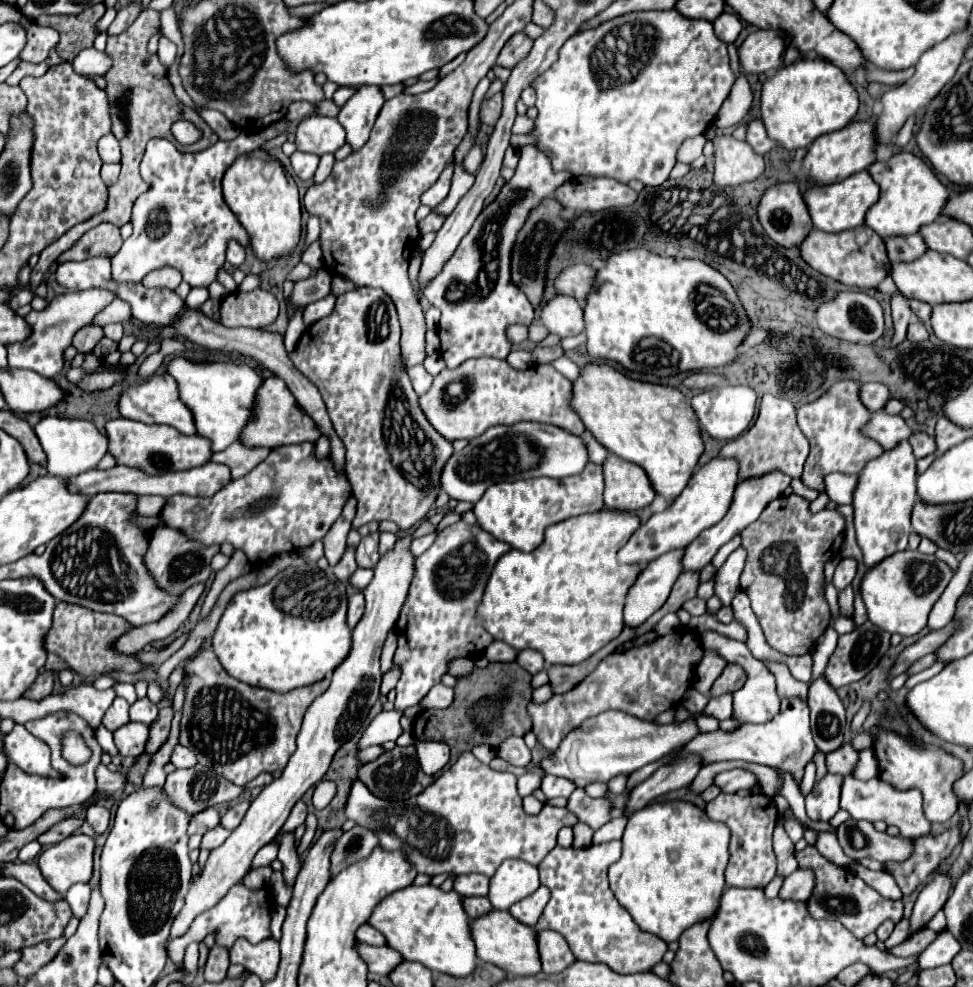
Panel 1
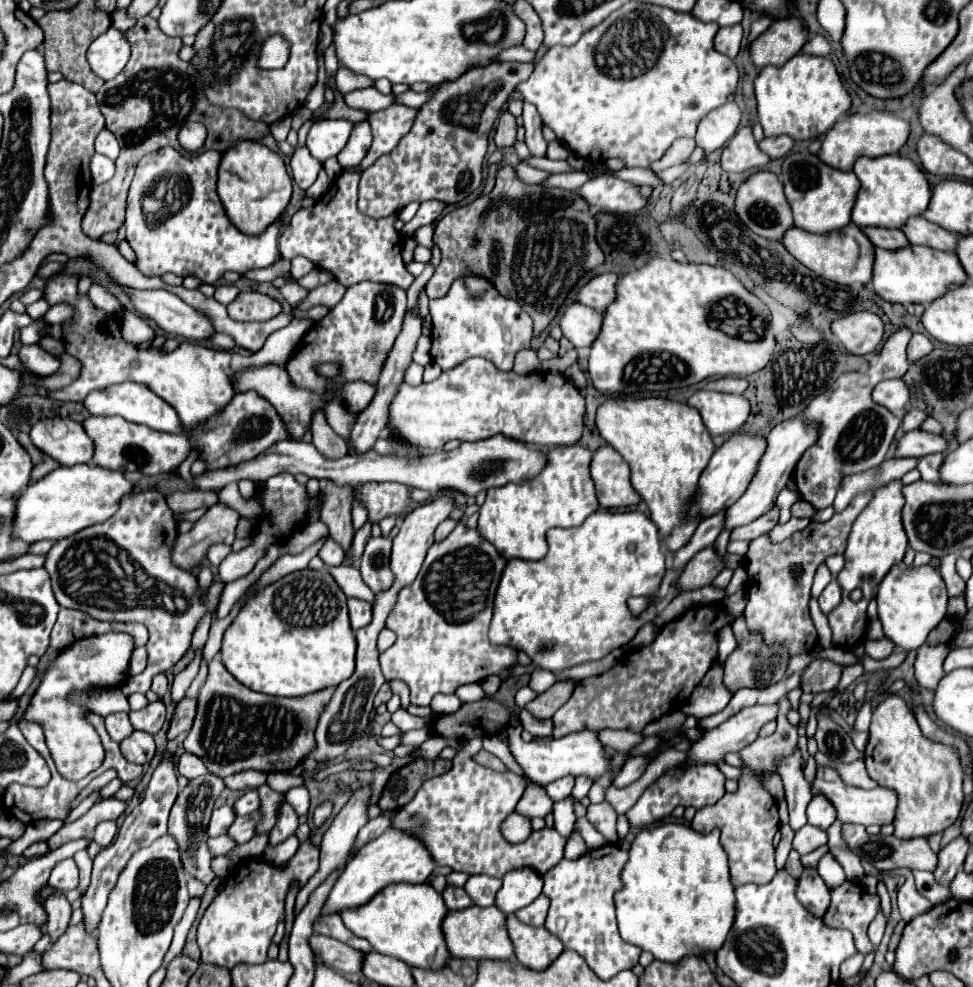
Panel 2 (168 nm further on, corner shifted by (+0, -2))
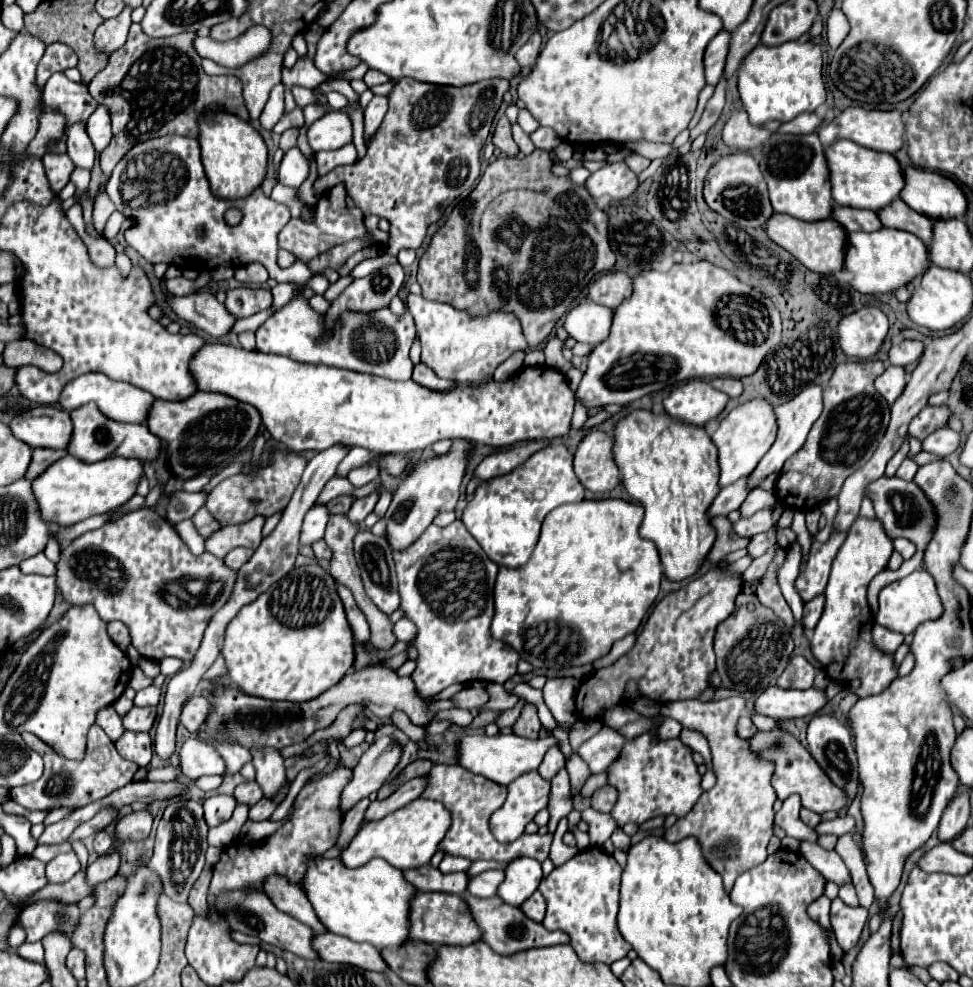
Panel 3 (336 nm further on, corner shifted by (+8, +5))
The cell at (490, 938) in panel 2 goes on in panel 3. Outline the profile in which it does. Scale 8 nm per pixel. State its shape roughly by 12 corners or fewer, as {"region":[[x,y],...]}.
{"region":[[418,893],[410,937],[470,945],[482,929],[460,895]]}

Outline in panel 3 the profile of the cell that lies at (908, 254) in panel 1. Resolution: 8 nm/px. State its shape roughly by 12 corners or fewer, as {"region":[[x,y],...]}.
{"region":[[836,207],[832,217],[848,233],[882,229],[872,211]]}

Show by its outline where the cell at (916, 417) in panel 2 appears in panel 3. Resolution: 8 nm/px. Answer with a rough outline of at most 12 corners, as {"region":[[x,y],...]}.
{"region":[[926,407],[910,421],[908,433],[922,441],[944,427],[948,407]]}

